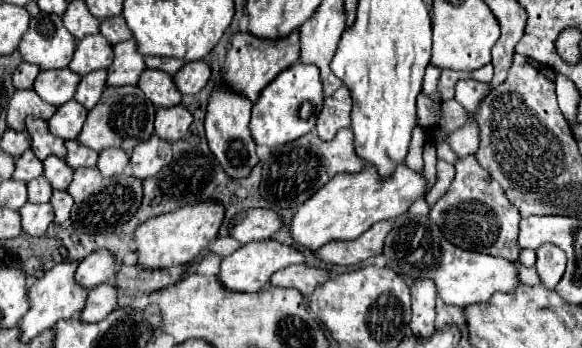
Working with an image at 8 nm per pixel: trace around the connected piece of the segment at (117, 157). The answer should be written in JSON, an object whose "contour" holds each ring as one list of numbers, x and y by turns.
{"contour":[[106,149,98,155,98,165,96,167,100,169,102,177,120,175,128,167,128,153,124,153,122,149]]}

